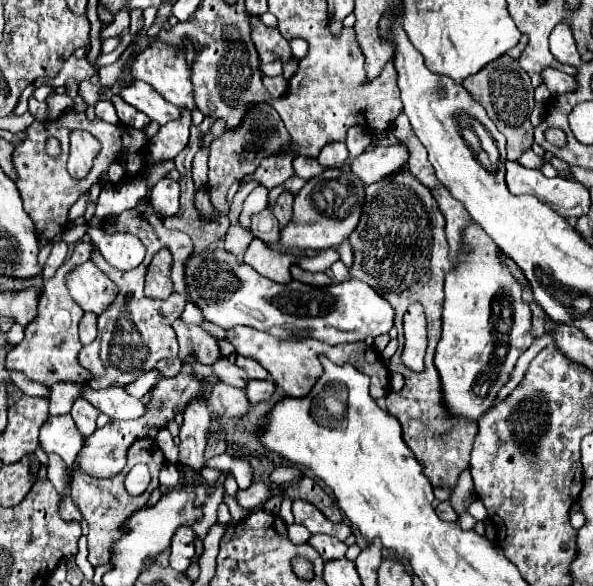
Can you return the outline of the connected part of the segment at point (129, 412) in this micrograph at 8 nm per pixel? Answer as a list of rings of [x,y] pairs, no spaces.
[[[84,387],[80,397],[90,401],[100,413],[108,415],[110,419],[140,419],[144,415],[144,403],[140,399],[130,397],[122,387],[106,387],[106,389],[92,389]]]

